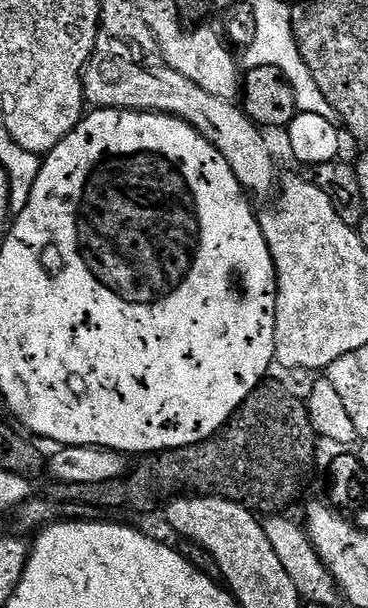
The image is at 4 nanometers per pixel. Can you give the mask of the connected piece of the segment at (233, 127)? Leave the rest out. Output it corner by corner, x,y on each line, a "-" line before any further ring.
107,33
101,34
96,40
96,48
84,70
85,100
96,109
109,107
119,111
159,111
161,115
177,115
179,119
185,119
194,129
198,129
198,133
206,137
206,141
210,141
210,145
214,145
214,149
218,149
222,157
226,157
230,169
234,169
235,177
251,196
266,197
271,192
273,194
278,185
274,157
263,136
265,135
263,130
253,123
243,108
222,97
214,97
214,93
206,93
202,85
194,85
190,77
182,77
182,73
174,69
163,65
147,67
136,54
138,54
137,48
128,40

